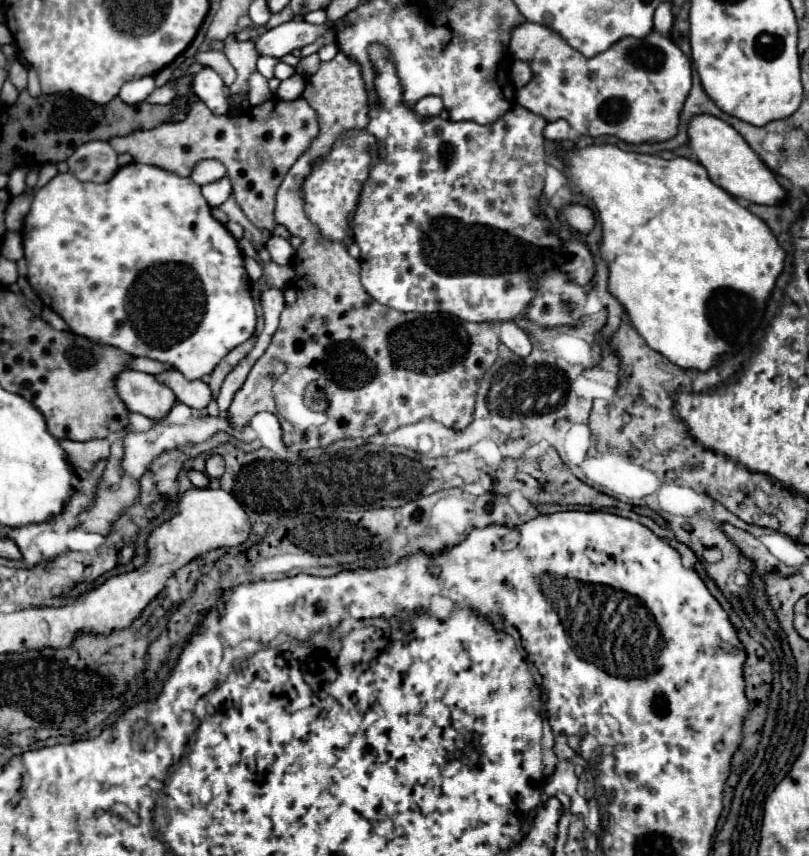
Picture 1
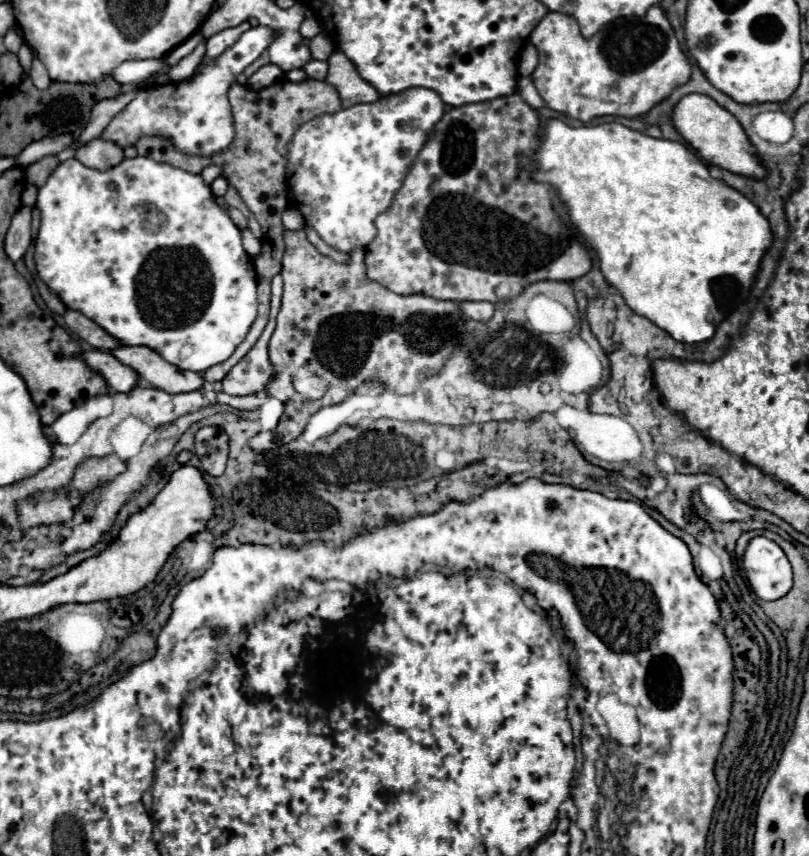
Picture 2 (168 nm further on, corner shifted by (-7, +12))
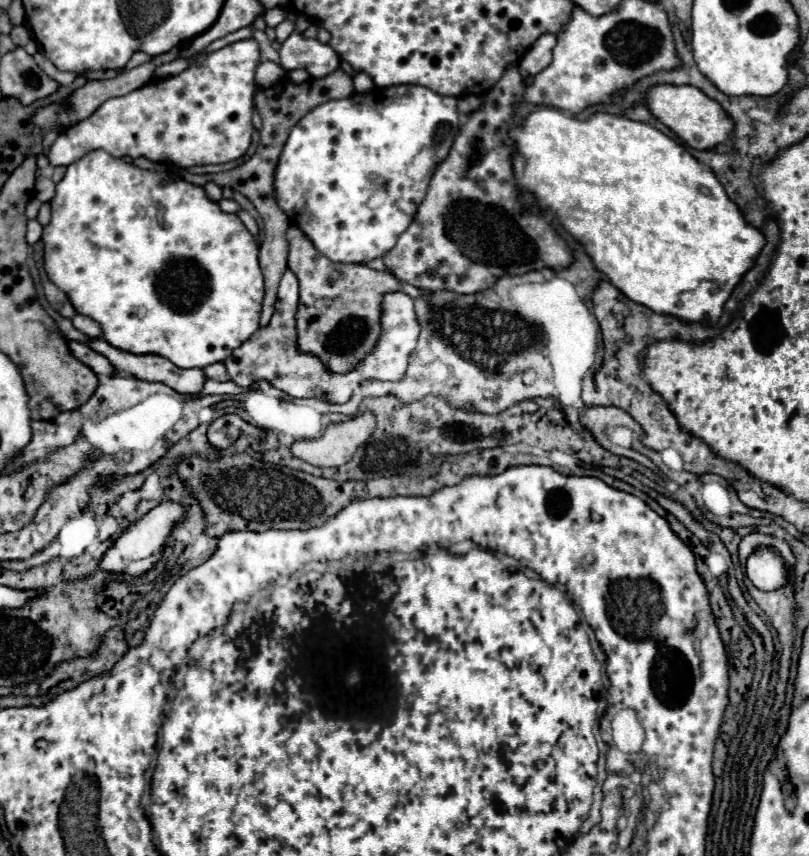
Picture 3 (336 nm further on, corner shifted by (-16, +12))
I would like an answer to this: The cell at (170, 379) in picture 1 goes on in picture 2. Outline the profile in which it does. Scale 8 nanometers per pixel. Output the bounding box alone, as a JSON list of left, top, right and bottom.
[111,346,205,394]

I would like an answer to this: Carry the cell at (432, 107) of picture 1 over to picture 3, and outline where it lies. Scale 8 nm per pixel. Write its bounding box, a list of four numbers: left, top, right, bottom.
[274,86,460,264]

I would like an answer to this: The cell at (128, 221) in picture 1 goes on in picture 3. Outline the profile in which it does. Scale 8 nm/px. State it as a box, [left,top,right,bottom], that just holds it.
[44,150,264,368]

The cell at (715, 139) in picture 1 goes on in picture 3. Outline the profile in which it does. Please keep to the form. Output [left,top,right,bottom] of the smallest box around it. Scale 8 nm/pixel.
[646,84,734,150]

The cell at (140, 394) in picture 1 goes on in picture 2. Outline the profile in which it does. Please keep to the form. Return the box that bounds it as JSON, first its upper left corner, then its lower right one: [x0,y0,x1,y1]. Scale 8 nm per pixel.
[83,350,139,392]

